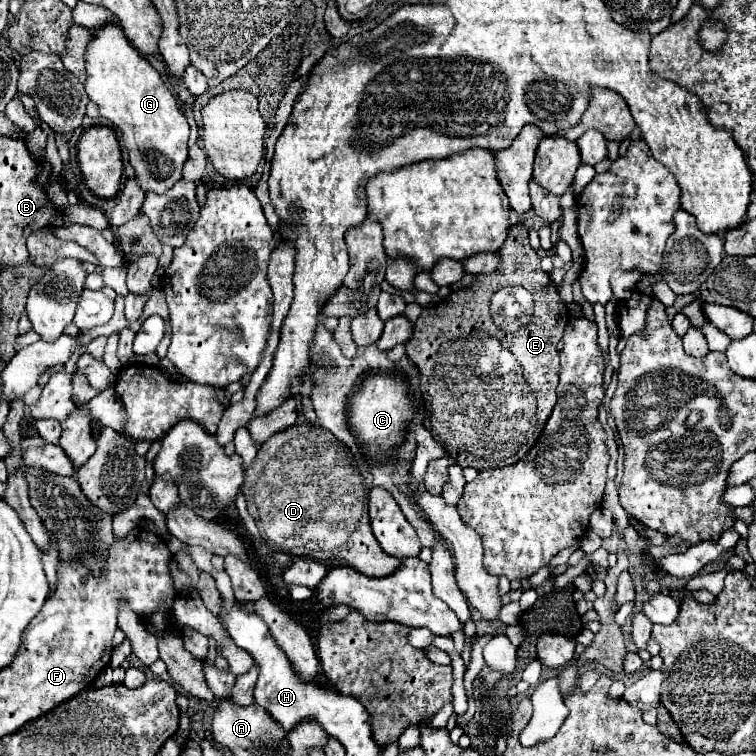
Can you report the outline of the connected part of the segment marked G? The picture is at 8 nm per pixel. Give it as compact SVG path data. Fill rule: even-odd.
M118 25L94 31L94 41L90 41L86 51L86 71L86 93L98 105L100 115L120 129L130 165L136 171L136 183L144 191L164 195L182 179L182 167L188 159L190 129L178 99L162 75L128 43Z

